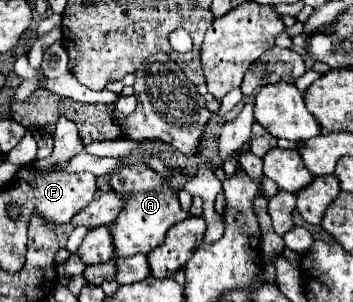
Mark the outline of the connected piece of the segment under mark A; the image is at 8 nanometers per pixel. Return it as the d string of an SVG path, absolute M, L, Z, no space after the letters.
M124 164L120 172L112 174L110 178L112 190L118 194L128 196L128 204L120 212L118 220L110 224L112 236L114 236L114 248L116 256L128 258L134 254L148 254L156 246L164 242L166 232L176 224L188 218L188 212L182 212L178 204L178 192L164 184L158 172L148 168L146 164Z

